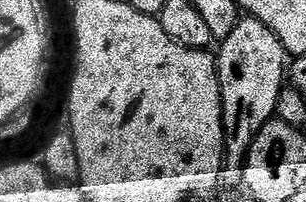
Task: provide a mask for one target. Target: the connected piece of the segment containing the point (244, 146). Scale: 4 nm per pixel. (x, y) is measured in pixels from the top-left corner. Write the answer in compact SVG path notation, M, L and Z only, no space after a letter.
M242 17L231 37L220 40L221 52L216 52L217 72L221 86L221 116L225 130L225 161L227 175L240 180L245 170L245 159L249 155L255 137L276 116L277 102L287 83L287 52L263 25L263 21Z

